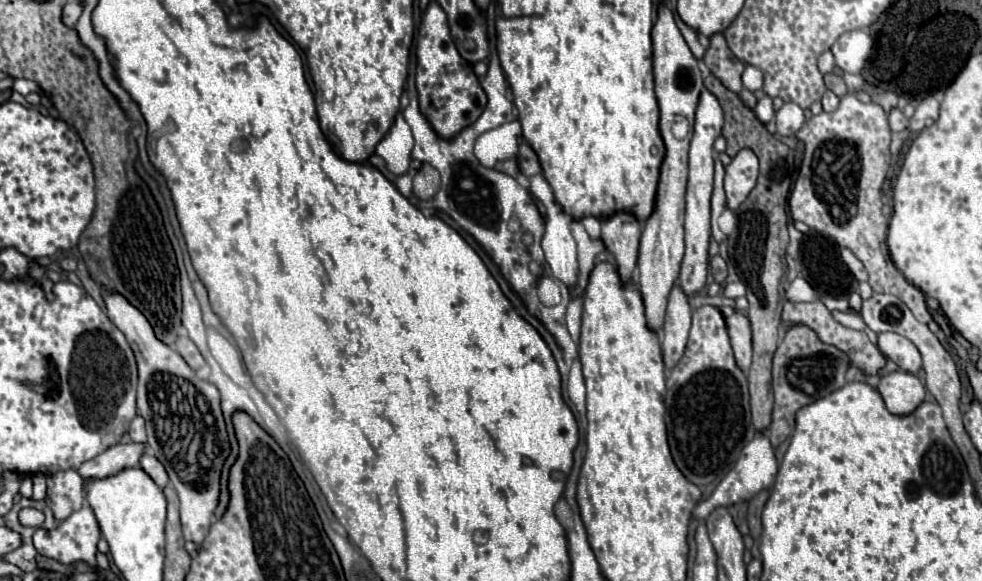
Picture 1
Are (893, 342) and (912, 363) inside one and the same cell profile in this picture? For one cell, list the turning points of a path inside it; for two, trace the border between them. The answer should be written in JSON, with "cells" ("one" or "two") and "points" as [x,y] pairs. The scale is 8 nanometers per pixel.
{"cells":"one","points":[[905,351]]}

